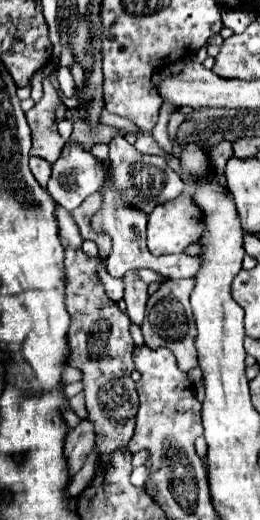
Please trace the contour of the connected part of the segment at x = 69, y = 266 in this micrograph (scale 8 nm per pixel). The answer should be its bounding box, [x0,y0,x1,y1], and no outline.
[56,204,138,458]

